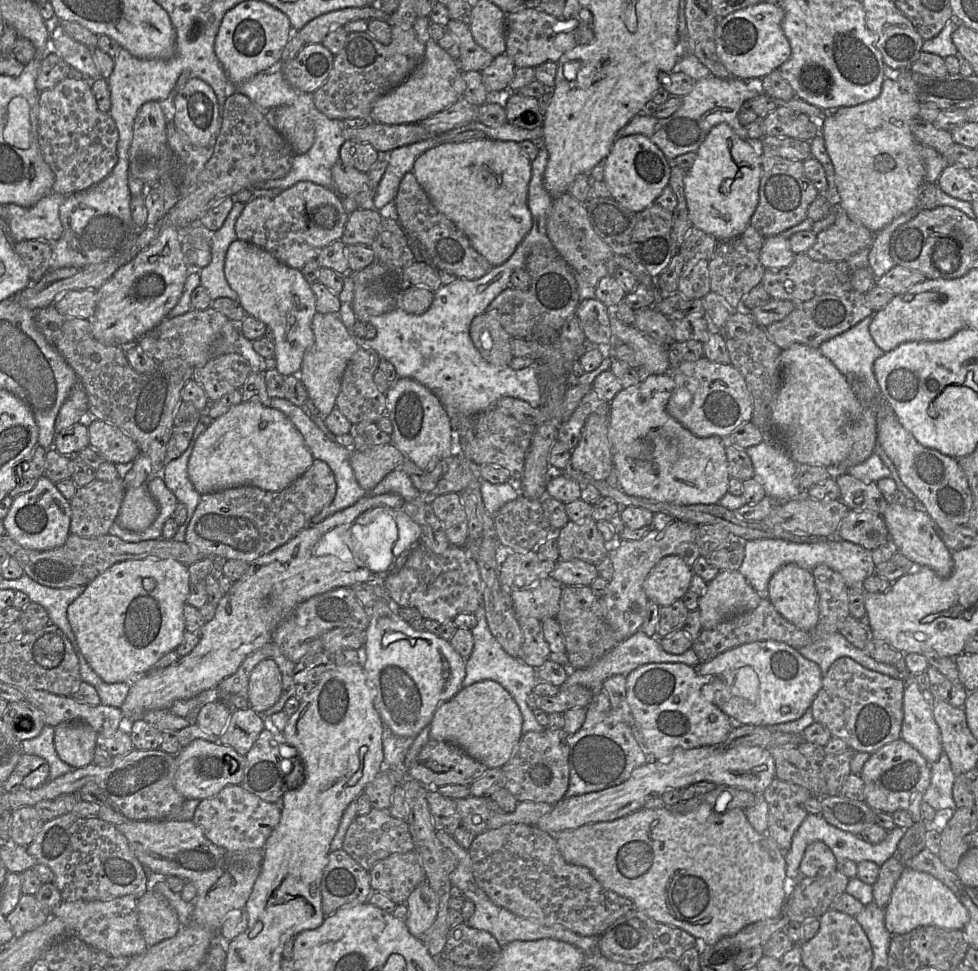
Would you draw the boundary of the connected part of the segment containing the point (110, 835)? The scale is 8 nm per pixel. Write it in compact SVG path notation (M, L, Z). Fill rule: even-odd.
M69 812L49 820L43 824L41 830L37 833L32 843L27 847L27 851L36 859L37 864L44 864L52 870L54 874L53 883L58 888L63 901L109 901L126 895L132 895L137 900L142 897L148 889L150 889L150 873L134 855L125 836L117 829L115 825L97 817L79 817L72 812Z

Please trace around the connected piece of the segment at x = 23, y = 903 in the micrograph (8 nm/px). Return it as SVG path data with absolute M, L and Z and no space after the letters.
M22 894L15 909L6 916L15 938L45 924L51 917L38 903L35 896Z

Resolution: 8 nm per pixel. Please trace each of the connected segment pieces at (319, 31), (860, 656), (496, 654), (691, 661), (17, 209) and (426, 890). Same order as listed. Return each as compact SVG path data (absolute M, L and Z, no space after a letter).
M374 6L343 8L325 13L309 21L299 30L299 35L305 44L322 43L328 33L339 27L343 27L349 22L370 19L378 19L387 22L390 16L391 14Z
M839 631L803 646L797 651L806 659L818 664L823 676L835 660L849 657L866 669L892 678L900 678L900 673L895 666L874 660L864 650L854 647Z
M483 605L476 610L474 615L477 620L476 626L471 629L474 646L470 657L465 660L465 678L462 686L467 687L483 680L493 680L499 683L510 693L520 709L523 717L522 733L543 731L545 727L537 723L532 710L527 704L528 695L534 690L539 681L536 669L505 652L489 629Z
M639 629L630 638L617 644L613 649L608 651L592 666L580 670L570 670L567 680L559 686L559 688L561 690L566 689L571 685L579 684L590 689L593 694L595 694L598 691L603 691L602 685L607 678L618 674L627 676L636 668L650 663L683 663L691 667L696 667L701 661L692 648L679 655L666 652L661 647L656 634L650 637L646 635L642 629Z
M51 192L31 207L6 205L9 218L7 233L9 239L13 243L23 240L56 242L63 232L59 208L66 196Z
M427 880L412 891L406 906L407 928L413 936L421 940L421 936L432 926L437 915L437 898Z

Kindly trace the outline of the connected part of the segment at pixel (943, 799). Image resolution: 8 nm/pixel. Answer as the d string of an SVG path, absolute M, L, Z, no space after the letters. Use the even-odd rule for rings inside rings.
M943 751L939 760L930 765L930 783L922 801L930 805L940 817L947 817L957 807L952 797L952 788L956 775L952 771L951 762Z

